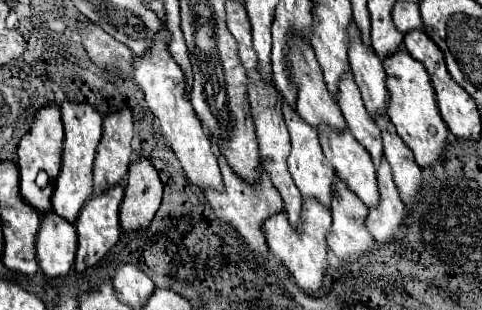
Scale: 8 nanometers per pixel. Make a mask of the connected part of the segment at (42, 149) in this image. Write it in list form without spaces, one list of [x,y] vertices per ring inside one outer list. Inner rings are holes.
[[[47,103],[47,105],[43,105],[35,113],[31,129],[21,139],[19,149],[17,149],[17,155],[19,155],[19,173],[21,173],[21,183],[19,183],[21,185],[21,195],[39,213],[51,211],[51,193],[55,189],[55,179],[57,179],[59,167],[61,167],[61,147],[63,147],[63,123],[61,123],[59,105],[57,103]],[[41,169],[49,175],[49,183],[45,187],[39,187],[35,183],[35,177],[37,177],[37,173]]]

